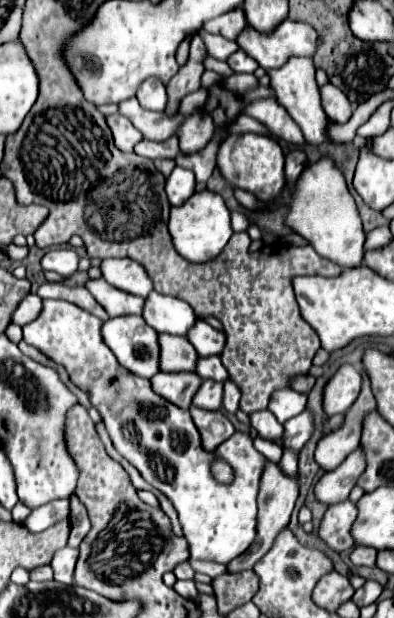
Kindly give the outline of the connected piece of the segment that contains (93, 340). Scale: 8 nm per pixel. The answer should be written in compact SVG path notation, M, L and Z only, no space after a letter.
M44 300L40 316L24 326L24 342L66 368L70 380L90 396L92 406L100 412L118 454L122 454L150 486L172 500L190 546L190 558L228 564L256 538L256 496L266 458L252 446L250 434L234 432L216 450L216 456L234 468L234 482L230 486L218 484L210 474L212 456L204 452L188 410L154 394L150 380L120 366L112 350L102 342L100 326L100 318L70 302Z

